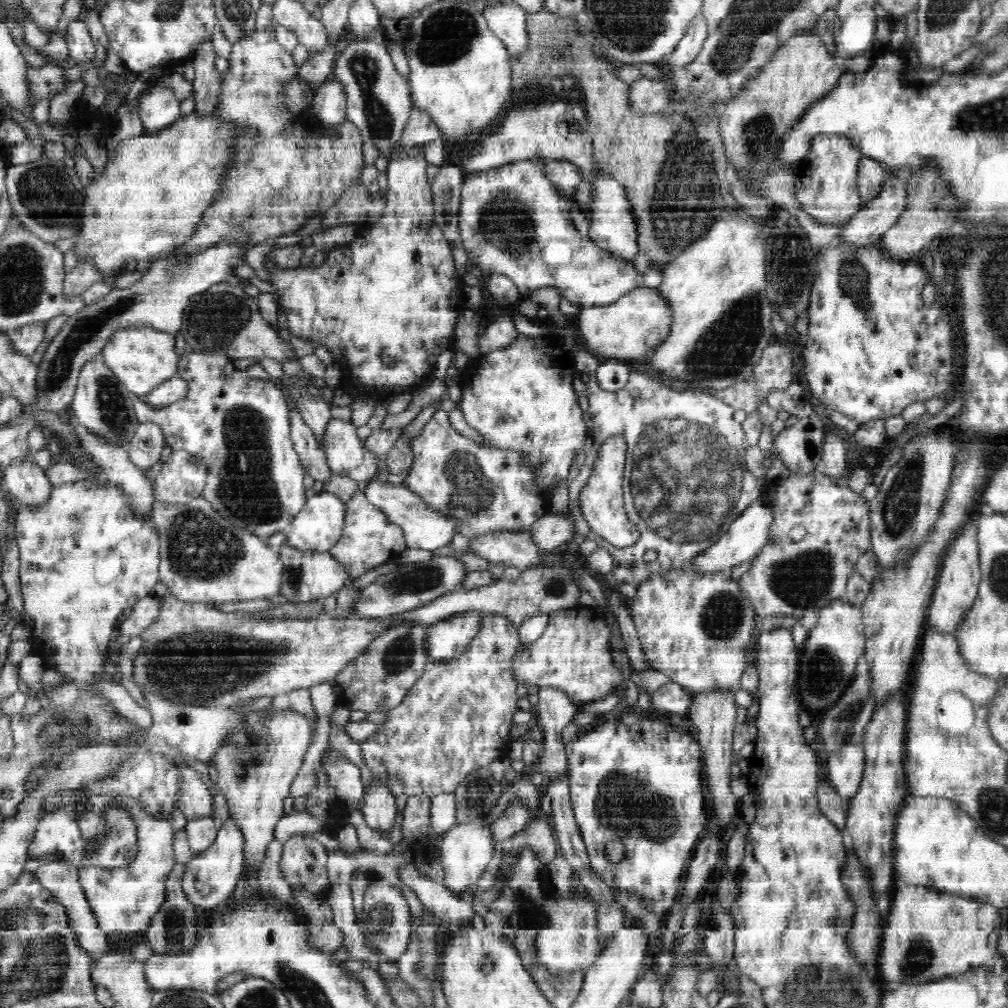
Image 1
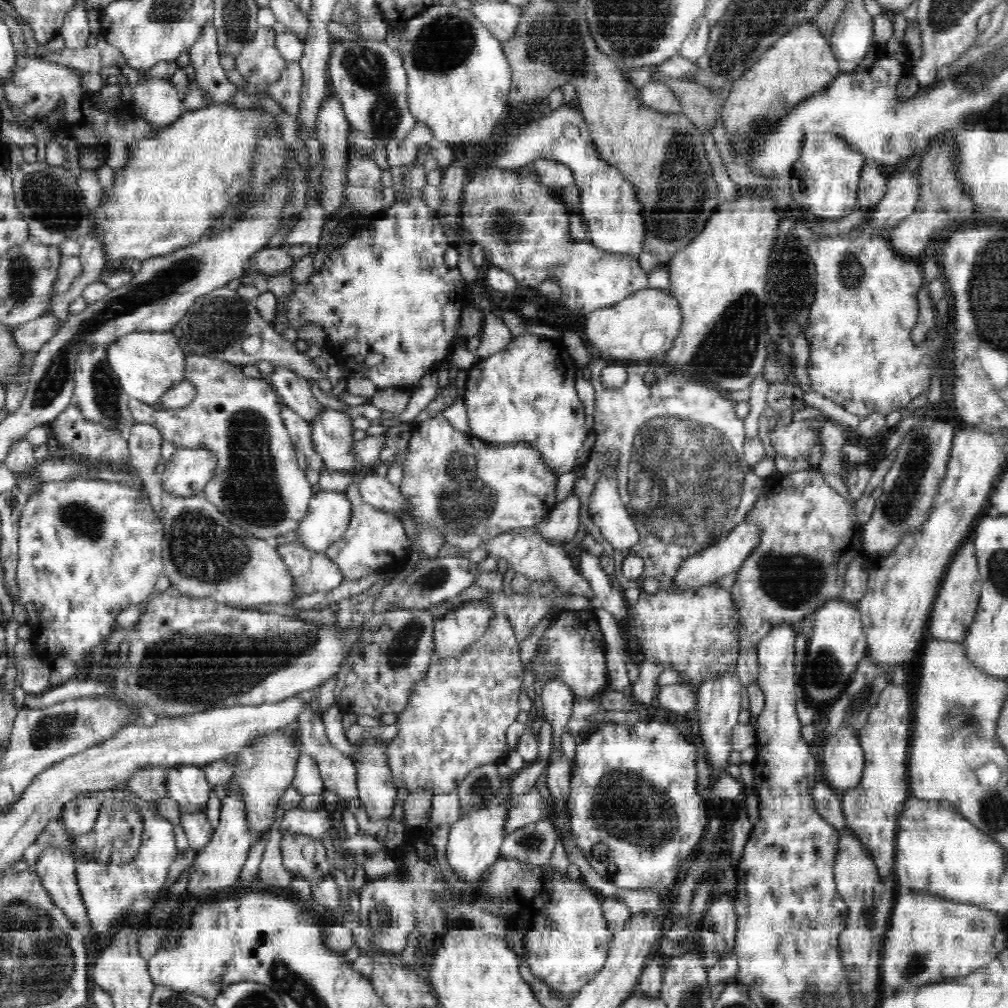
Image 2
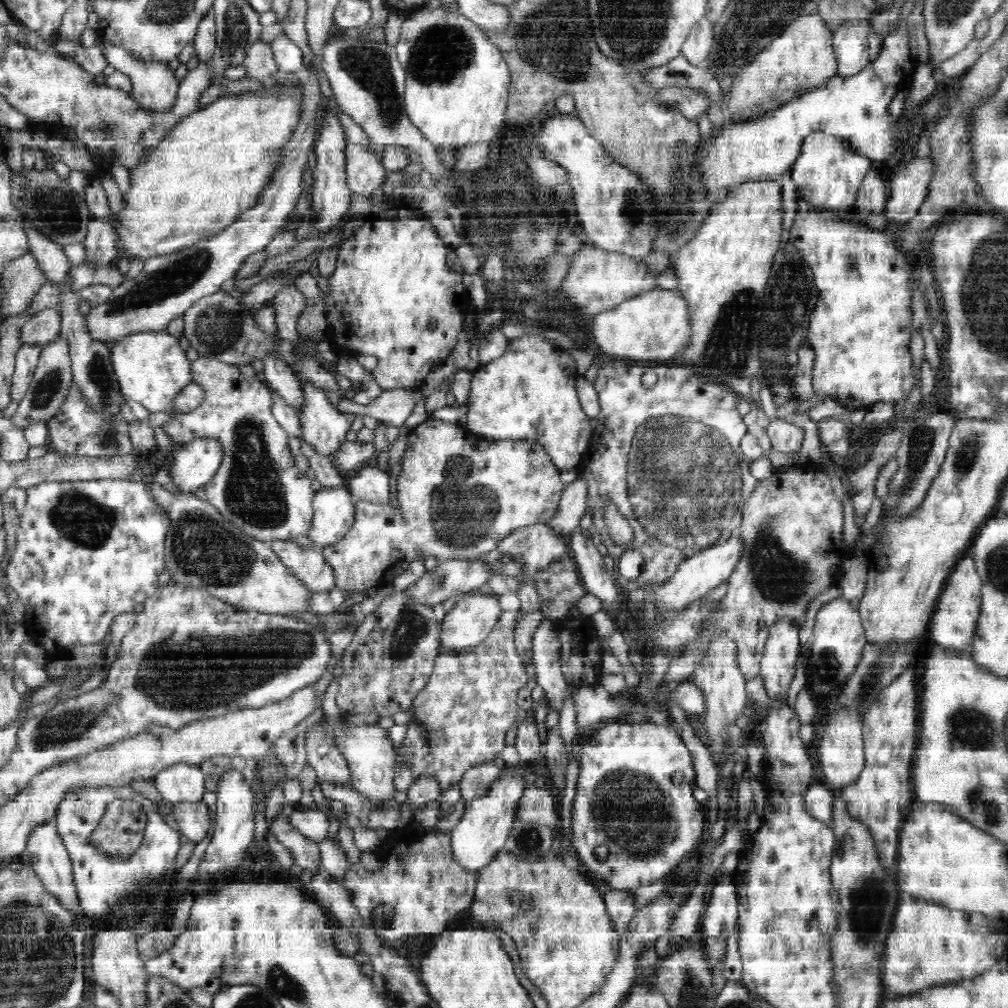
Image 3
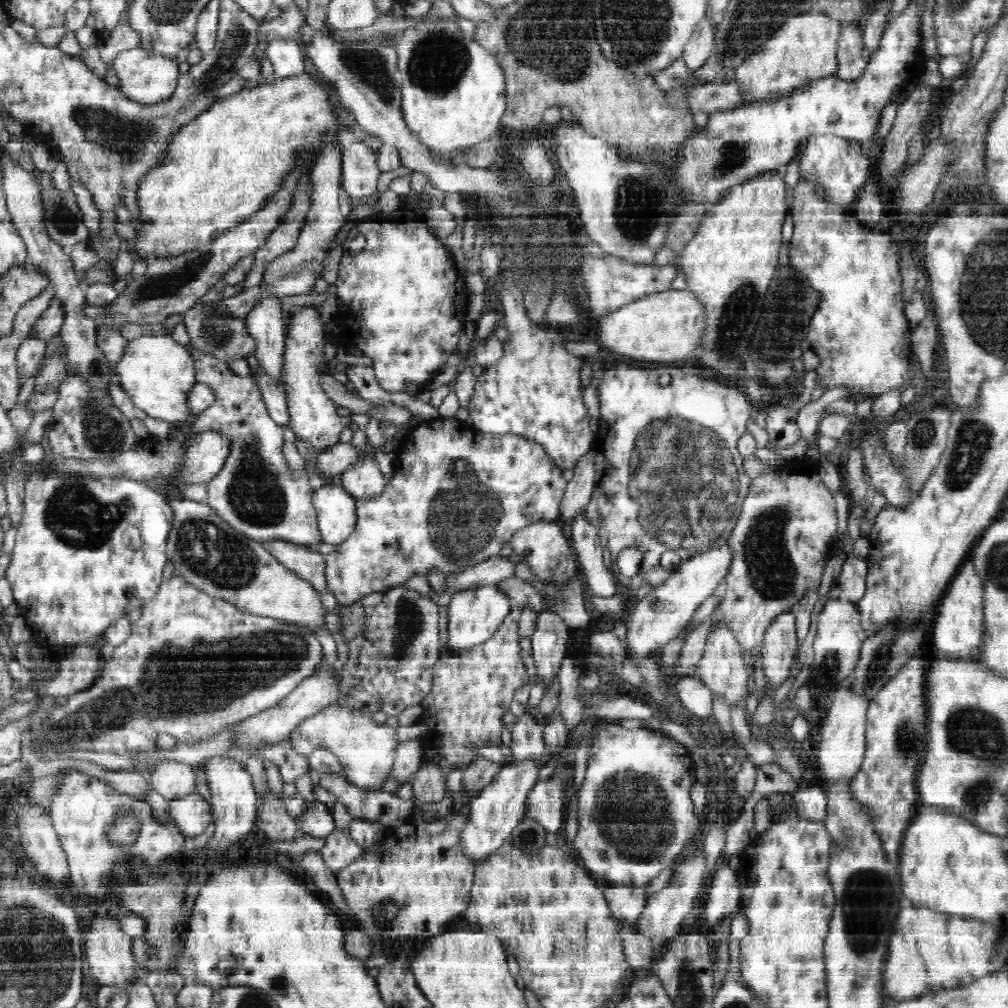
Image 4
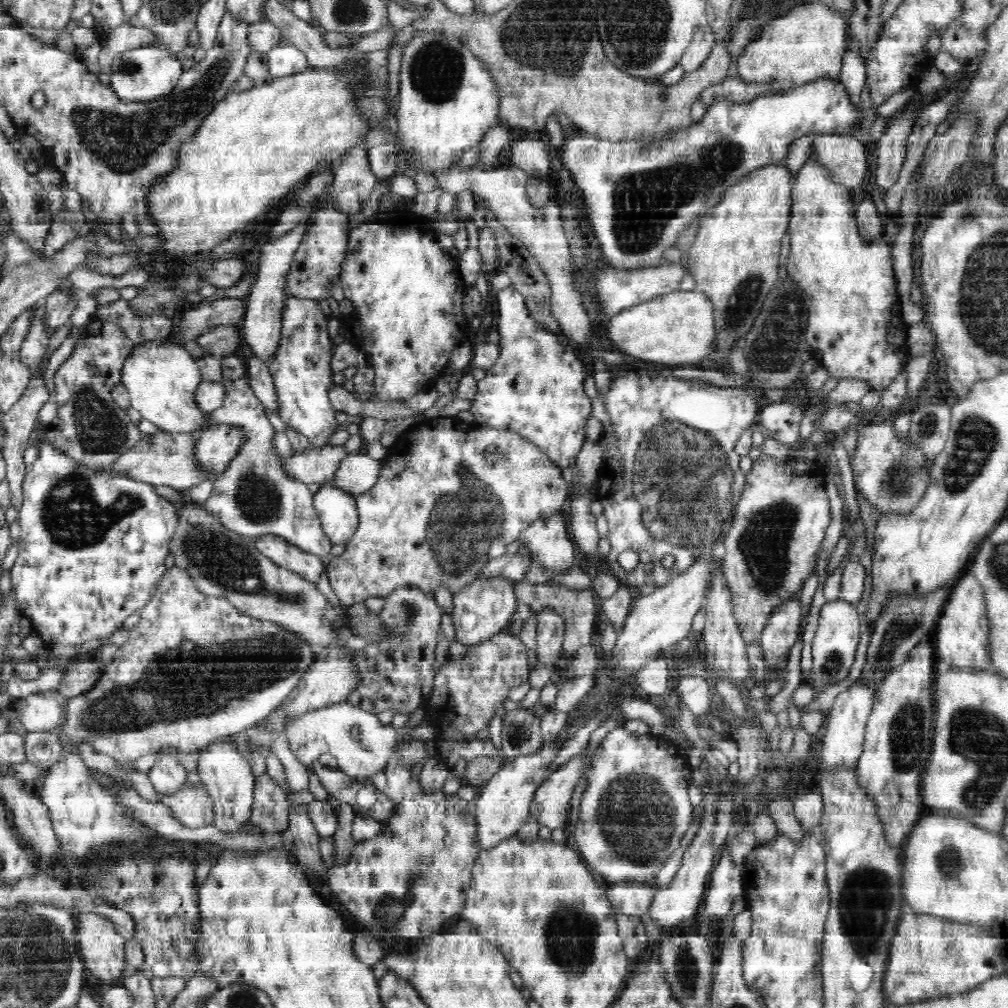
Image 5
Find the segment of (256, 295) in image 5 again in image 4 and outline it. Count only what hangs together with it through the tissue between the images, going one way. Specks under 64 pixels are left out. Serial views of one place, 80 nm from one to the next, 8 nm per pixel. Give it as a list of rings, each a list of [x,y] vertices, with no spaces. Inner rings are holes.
[[[278,296],[260,297],[244,320],[247,322],[249,334],[257,342],[255,356],[259,367],[284,388],[282,372],[284,372],[287,326],[281,306],[281,298]]]

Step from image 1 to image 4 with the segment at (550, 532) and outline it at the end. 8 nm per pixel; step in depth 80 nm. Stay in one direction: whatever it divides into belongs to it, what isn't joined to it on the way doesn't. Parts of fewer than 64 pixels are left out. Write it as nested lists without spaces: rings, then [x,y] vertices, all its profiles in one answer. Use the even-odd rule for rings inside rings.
[[[589,449],[579,462],[576,463],[573,478],[567,482],[562,502],[560,502],[558,523],[567,526],[585,510],[591,500],[593,481],[596,473],[593,465],[596,464],[596,454]]]

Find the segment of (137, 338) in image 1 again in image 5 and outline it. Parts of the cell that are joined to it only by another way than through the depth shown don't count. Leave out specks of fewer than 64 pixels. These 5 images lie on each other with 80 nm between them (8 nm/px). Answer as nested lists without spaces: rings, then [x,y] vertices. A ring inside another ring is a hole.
[[[168,340],[141,342],[121,369],[121,384],[128,390],[132,408],[164,432],[190,434],[205,428],[206,414],[196,406],[194,394],[202,383],[196,360],[183,346]]]

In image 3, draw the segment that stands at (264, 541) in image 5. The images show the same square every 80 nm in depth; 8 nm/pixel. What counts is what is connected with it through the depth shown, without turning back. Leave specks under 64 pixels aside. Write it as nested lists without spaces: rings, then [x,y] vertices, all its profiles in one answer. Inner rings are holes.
[[[271,541],[271,549],[312,593],[327,594],[336,586],[335,571],[321,549],[303,548],[294,541]]]

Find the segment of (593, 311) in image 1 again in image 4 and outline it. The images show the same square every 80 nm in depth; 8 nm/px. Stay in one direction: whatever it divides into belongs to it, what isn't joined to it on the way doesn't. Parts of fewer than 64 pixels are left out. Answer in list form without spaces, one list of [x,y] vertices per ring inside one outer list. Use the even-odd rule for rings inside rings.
[[[671,289],[642,296],[602,318],[600,342],[615,353],[640,358],[641,361],[684,362],[692,356],[692,350],[698,348],[704,326],[704,306],[684,289]]]

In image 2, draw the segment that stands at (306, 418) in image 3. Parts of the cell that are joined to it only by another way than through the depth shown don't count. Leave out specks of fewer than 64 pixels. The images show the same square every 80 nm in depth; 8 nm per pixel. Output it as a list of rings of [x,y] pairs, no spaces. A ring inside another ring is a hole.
[[[324,409],[317,419],[309,424],[314,449],[318,455],[322,456],[323,463],[330,470],[352,472],[355,469],[363,472],[363,467],[358,467],[359,456],[355,452],[356,441],[352,434],[354,431],[352,420],[347,413]]]

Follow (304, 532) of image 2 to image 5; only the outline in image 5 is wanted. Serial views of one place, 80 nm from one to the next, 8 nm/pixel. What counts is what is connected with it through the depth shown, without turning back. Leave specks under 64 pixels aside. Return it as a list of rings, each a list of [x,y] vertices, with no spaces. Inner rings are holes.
[[[322,484],[313,495],[322,530],[332,544],[348,542],[359,524],[356,499],[341,488]]]

